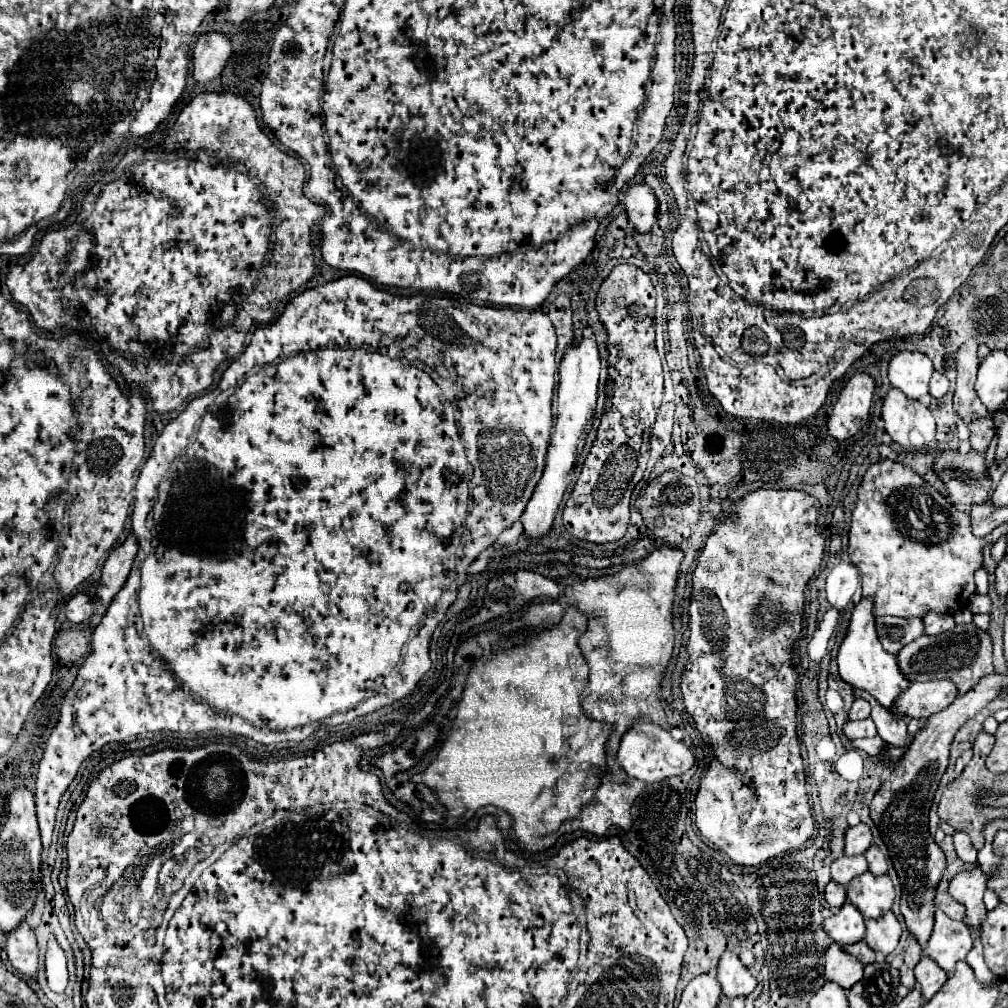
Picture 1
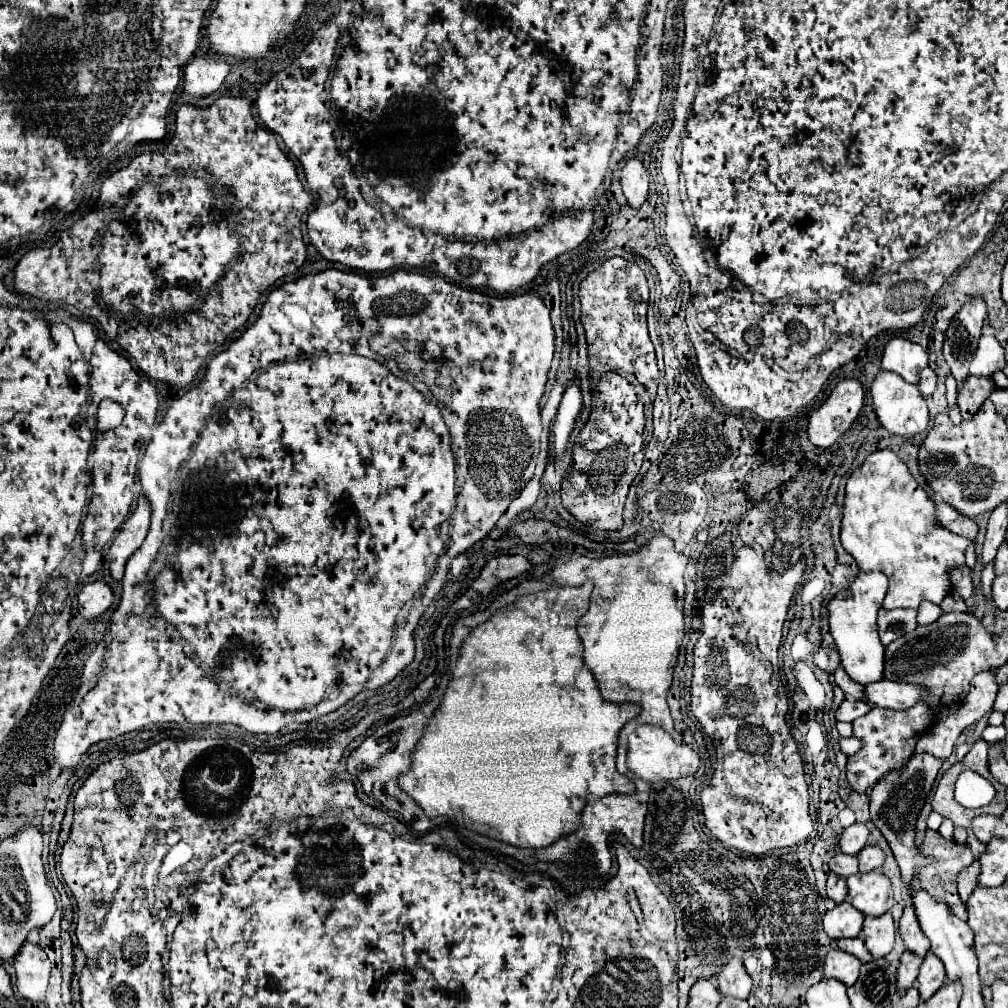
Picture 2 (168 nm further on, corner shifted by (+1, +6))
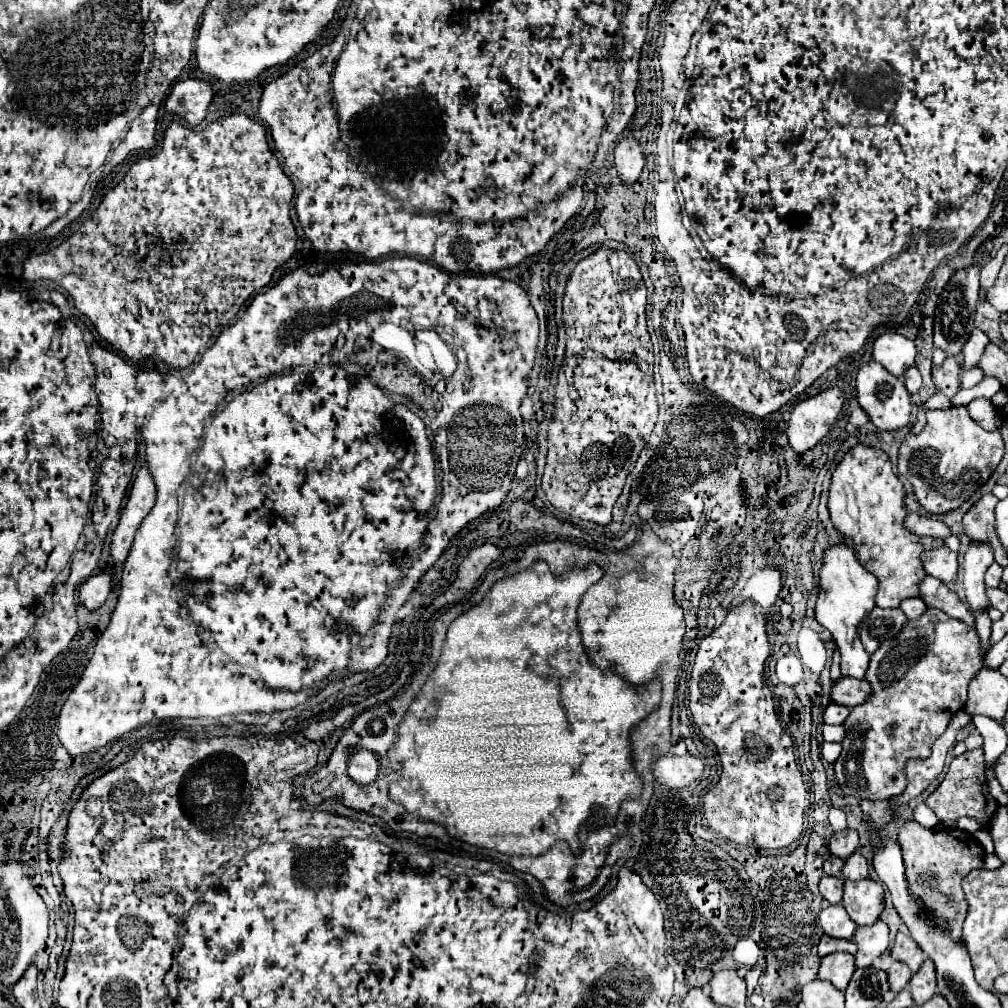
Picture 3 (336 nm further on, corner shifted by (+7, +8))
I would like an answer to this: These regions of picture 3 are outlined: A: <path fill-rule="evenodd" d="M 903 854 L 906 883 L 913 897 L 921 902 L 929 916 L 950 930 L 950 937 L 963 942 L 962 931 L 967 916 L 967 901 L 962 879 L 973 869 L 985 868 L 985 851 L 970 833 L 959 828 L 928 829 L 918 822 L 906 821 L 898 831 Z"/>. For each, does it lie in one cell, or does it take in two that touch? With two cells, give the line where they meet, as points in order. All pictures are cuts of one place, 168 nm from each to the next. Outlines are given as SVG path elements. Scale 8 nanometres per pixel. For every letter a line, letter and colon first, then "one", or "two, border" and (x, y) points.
A: one

